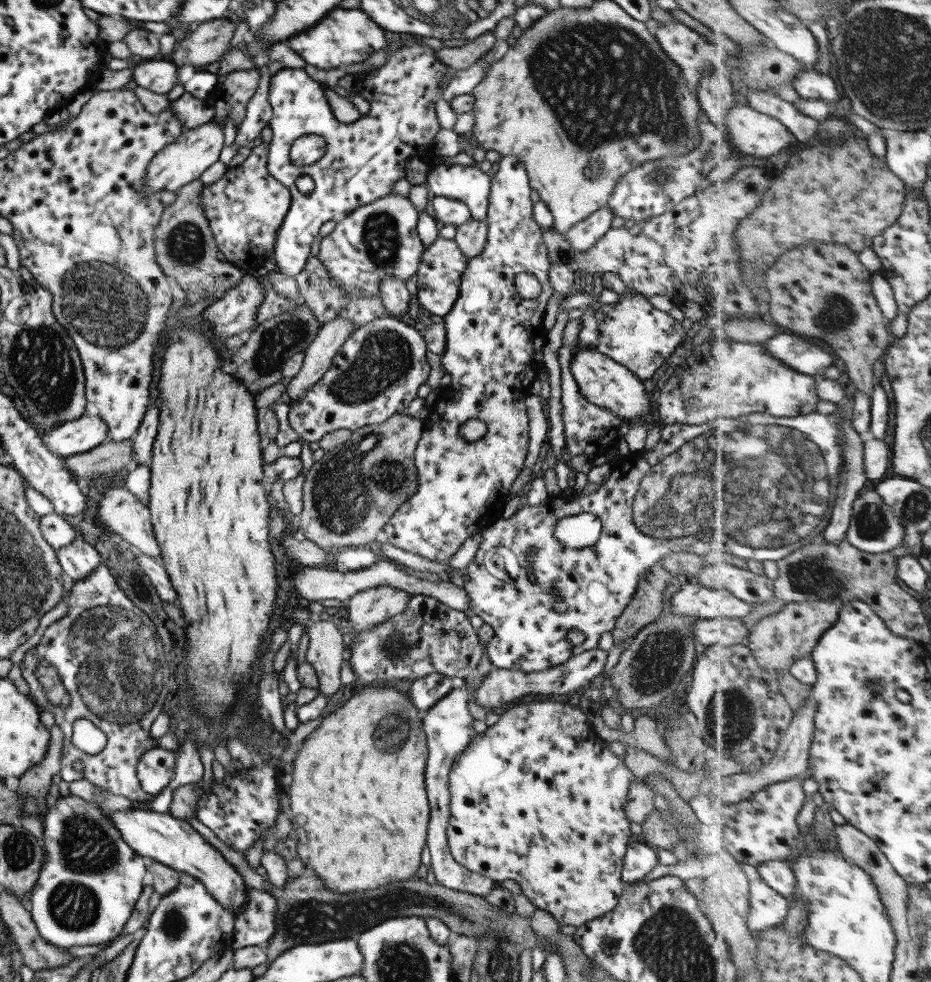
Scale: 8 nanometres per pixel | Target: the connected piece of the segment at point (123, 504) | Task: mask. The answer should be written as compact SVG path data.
M113 486L107 488L102 494L101 500L97 504L97 519L103 523L104 528L113 532L113 534L123 538L131 548L134 548L141 554L159 560L159 546L155 541L148 508L137 500L125 487Z

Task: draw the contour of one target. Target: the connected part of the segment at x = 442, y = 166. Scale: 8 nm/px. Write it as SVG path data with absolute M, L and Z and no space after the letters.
M447 158L429 162L425 174L427 190L434 196L459 200L469 209L470 219L485 220L491 173L471 165L460 165Z

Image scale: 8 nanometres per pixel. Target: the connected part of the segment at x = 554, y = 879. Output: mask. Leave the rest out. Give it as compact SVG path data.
M523 701L507 708L495 724L487 726L482 734L475 734L474 740L468 744L466 750L454 761L454 766L448 775L451 791L450 820L445 828L447 846L451 857L469 872L481 874L491 878L497 884L503 880L513 880L521 893L537 907L549 912L560 925L580 927L593 918L597 918L617 906L621 896L622 881L620 880L621 860L625 854L627 844L634 838L629 829L624 805L628 802L627 789L635 782L636 778L620 760L611 752L605 742L598 739L592 731L591 724L584 713L579 709L558 702L551 701Z

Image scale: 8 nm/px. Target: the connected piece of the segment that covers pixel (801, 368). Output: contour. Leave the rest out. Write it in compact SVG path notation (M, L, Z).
M778 334L764 343L769 354L779 358L783 364L791 366L793 370L803 374L817 376L824 372L825 368L834 366L833 360L836 356L831 356L815 344L800 338L799 334Z

